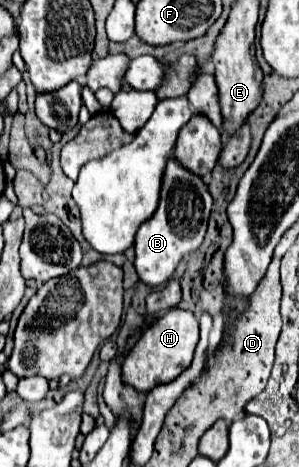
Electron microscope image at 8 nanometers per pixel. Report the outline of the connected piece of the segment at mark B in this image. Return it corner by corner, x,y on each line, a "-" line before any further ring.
169,159
165,169
165,179
161,187
161,201
151,219
147,219
137,235
135,235
135,271
141,283
149,287
157,287
171,279
179,261
193,253
205,237
209,211
211,211
211,195
197,175
185,171
175,159

